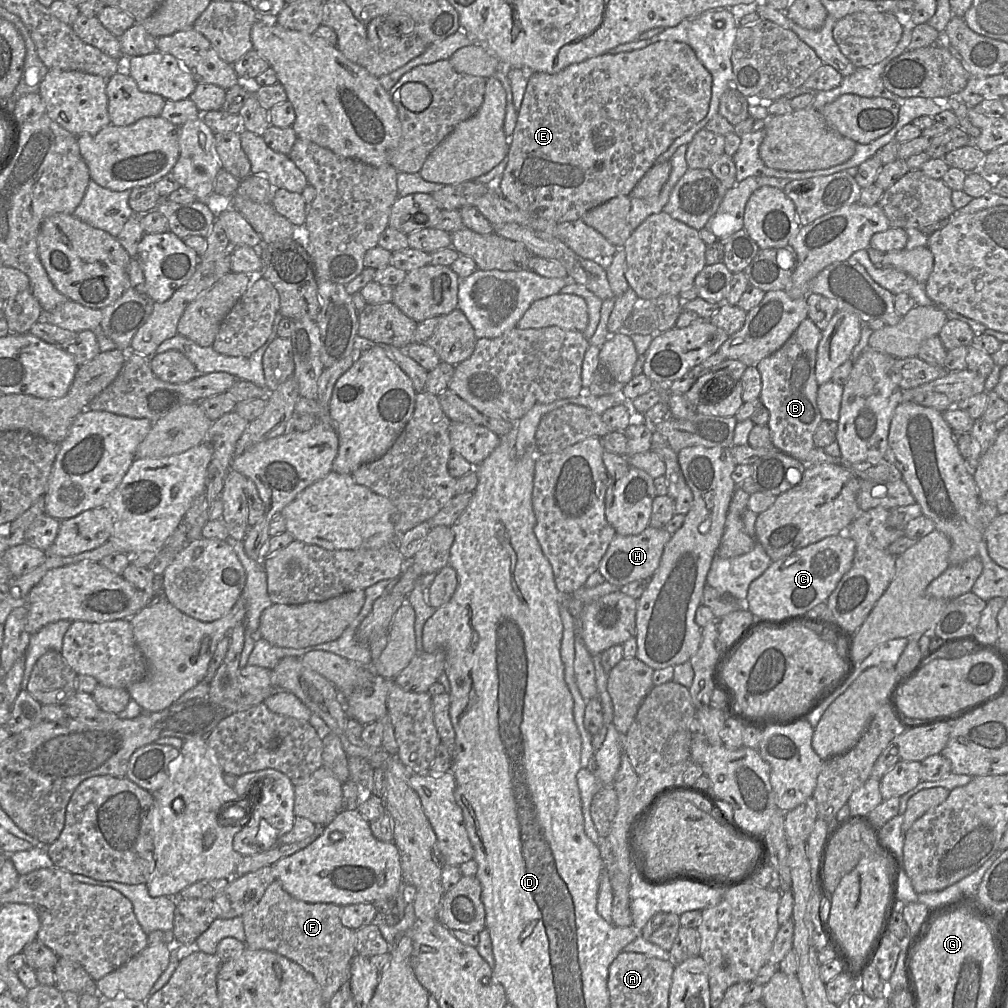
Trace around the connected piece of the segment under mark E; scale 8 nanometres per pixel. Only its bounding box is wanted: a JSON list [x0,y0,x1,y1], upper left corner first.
[497,41,712,224]

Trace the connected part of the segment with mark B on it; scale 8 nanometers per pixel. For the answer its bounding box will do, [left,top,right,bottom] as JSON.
[757,317,823,464]

